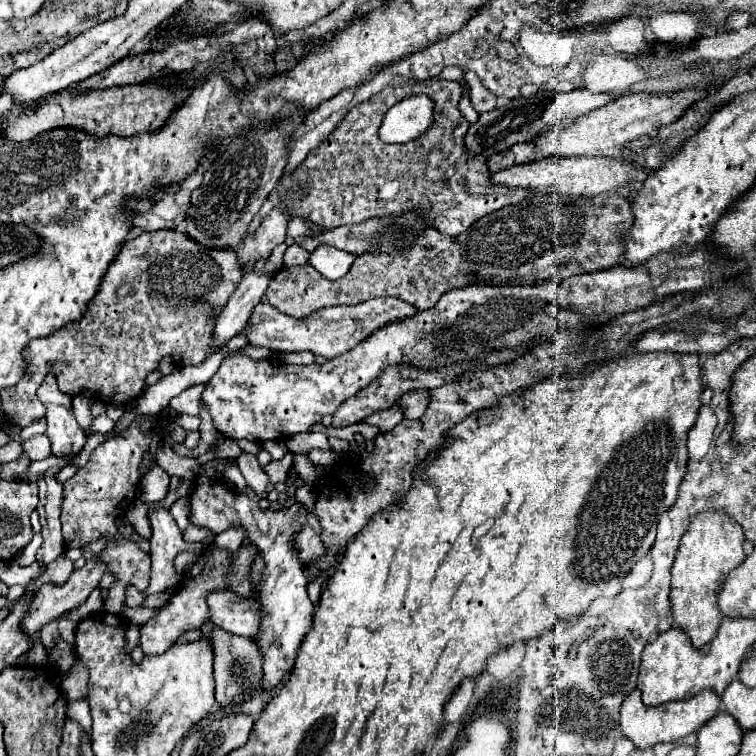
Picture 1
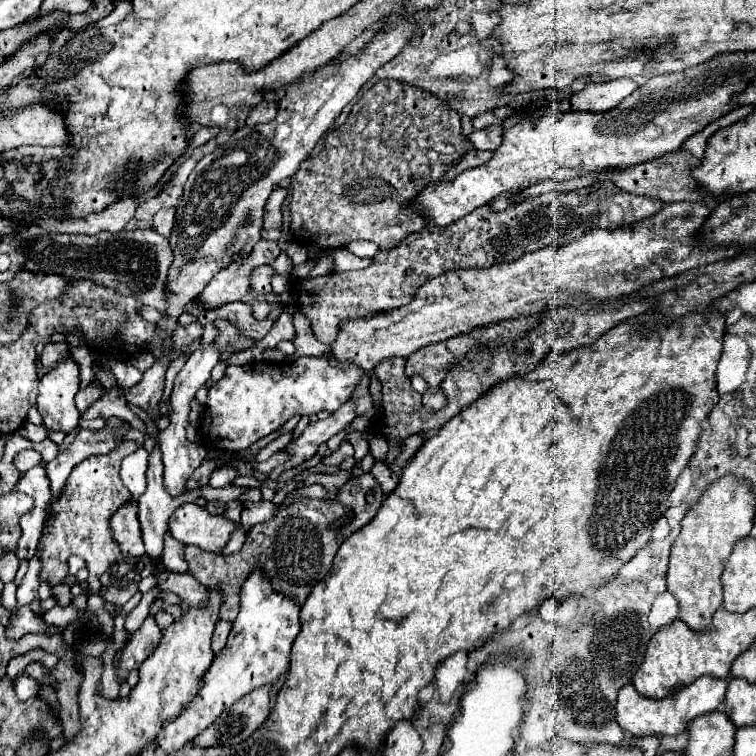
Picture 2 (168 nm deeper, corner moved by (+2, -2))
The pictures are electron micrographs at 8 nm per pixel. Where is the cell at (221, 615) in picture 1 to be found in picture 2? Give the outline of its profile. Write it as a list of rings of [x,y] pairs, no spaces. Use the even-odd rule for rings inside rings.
[[[162,570],[158,574],[158,586],[166,592],[178,594],[188,606],[206,606],[210,588],[202,586],[196,578],[190,578],[190,574],[170,574],[168,570]]]

